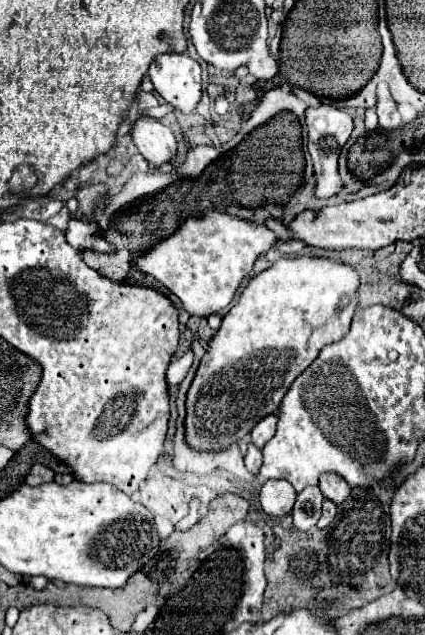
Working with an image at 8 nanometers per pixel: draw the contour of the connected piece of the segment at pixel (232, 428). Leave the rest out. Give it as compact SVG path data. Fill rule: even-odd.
M299 255L279 259L271 265L271 269L253 277L243 289L239 301L223 317L223 323L213 335L209 351L201 359L197 375L187 393L185 429L189 445L203 451L225 449L227 445L249 435L257 421L275 413L295 377L317 359L319 351L329 343L341 341L349 333L351 317L359 303L357 289L359 275L355 269L331 257Z

